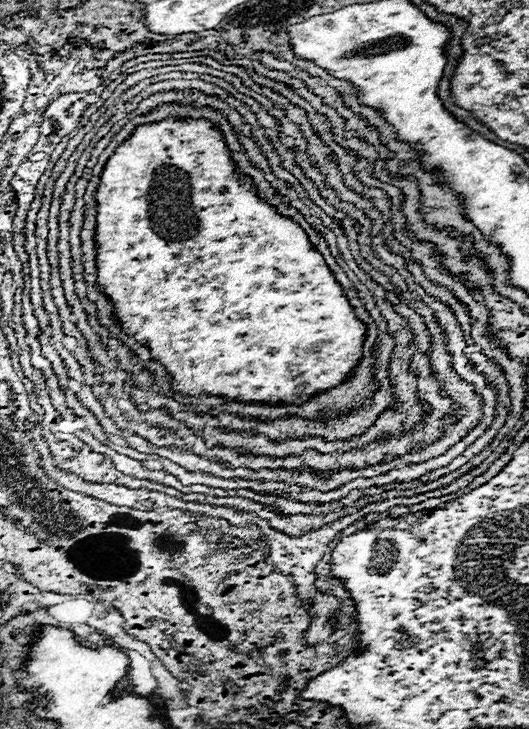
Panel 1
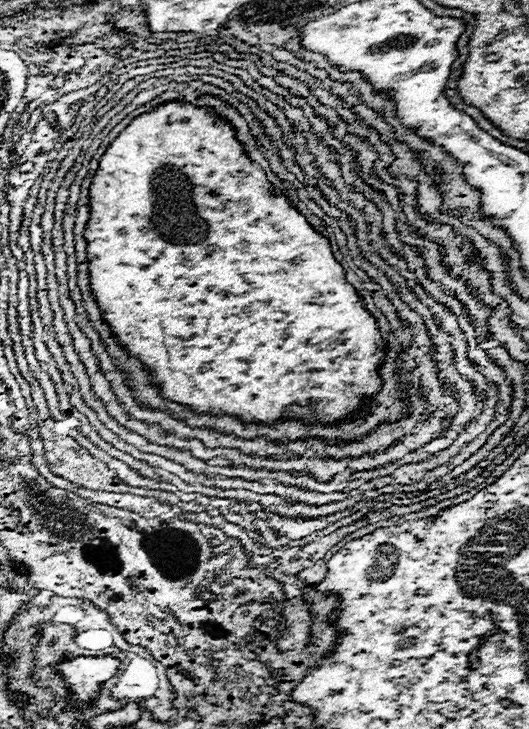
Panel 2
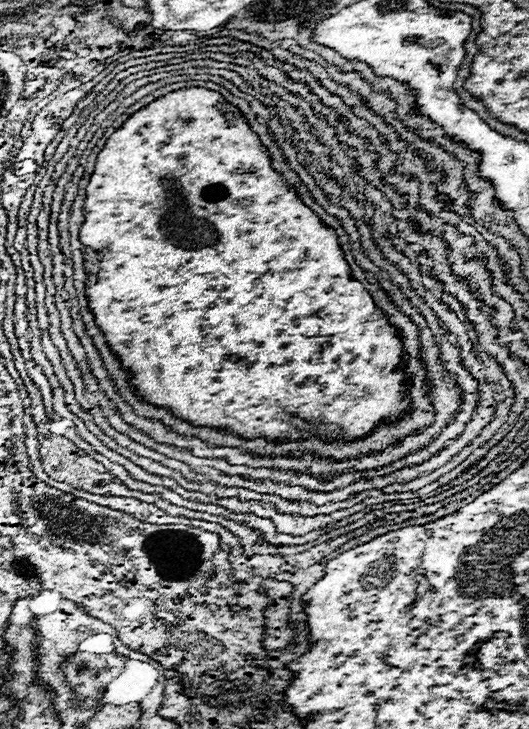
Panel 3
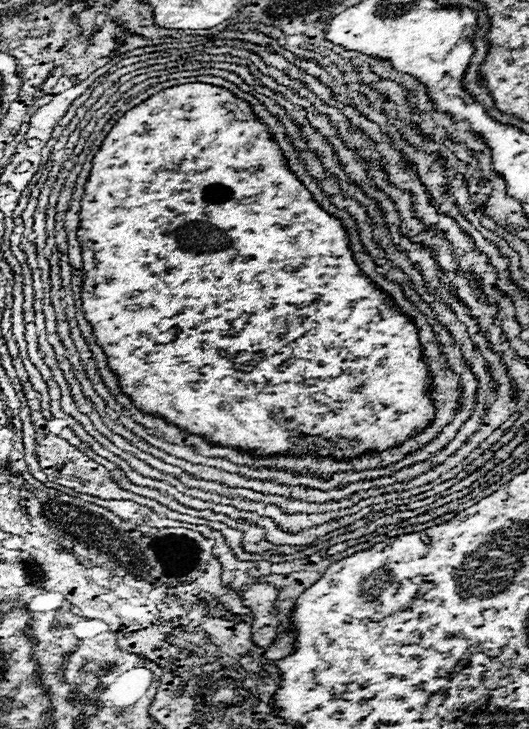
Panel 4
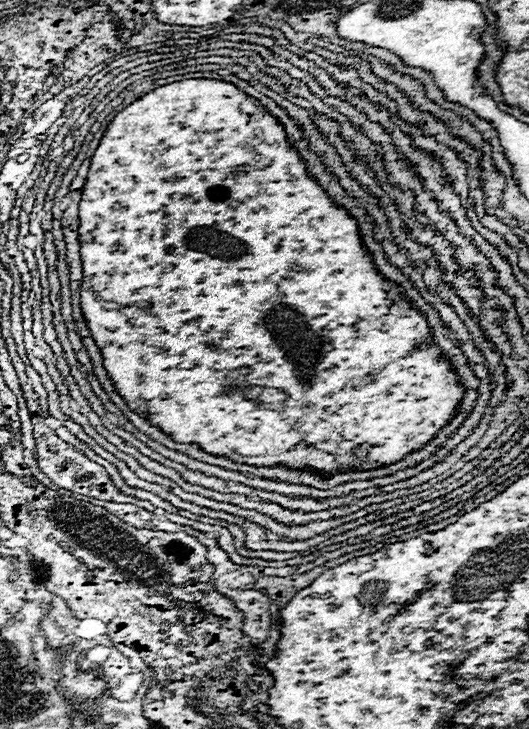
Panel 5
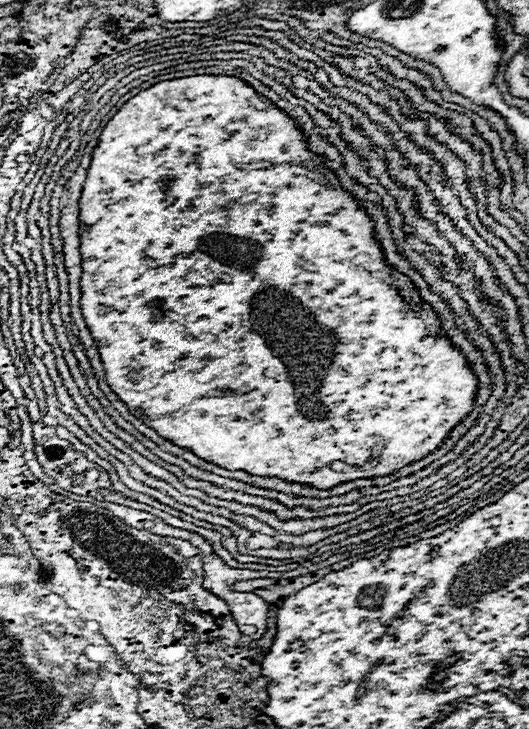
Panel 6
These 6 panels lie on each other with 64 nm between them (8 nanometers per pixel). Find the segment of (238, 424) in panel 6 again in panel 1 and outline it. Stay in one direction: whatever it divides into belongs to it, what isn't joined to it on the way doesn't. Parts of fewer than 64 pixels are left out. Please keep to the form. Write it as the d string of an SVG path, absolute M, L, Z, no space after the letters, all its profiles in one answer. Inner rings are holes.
M168 118L156 124L138 126L134 134L124 144L120 144L112 158L108 160L100 176L96 198L98 198L96 282L100 282L100 288L116 306L116 314L122 318L122 326L134 336L136 342L150 348L152 356L166 366L166 370L174 376L174 382L182 392L222 396L240 402L306 400L308 394L338 386L350 372L350 368L360 360L366 326L360 320L356 320L354 310L342 296L340 284L334 280L330 268L324 264L324 258L314 248L310 248L308 236L298 224L276 214L274 206L260 202L250 180L234 172L228 148L224 146L218 128L214 128L212 124L204 120Z

